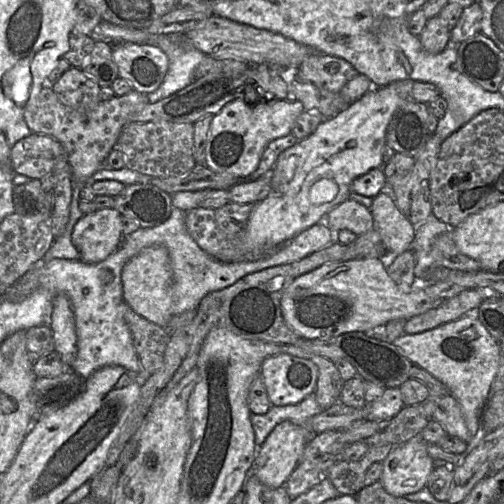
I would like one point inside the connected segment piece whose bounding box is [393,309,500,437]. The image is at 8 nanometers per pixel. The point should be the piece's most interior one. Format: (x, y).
(462, 354)

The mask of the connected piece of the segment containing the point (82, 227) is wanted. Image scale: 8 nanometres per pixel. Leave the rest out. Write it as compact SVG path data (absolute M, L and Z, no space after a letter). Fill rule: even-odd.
M114 208L84 214L75 224L71 241L81 261L99 263L113 254L122 244L121 215Z

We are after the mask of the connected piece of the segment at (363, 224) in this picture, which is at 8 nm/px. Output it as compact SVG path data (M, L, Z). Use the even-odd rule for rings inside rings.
M350 198L332 209L323 222L332 233L346 229L360 236L374 229L370 209Z

